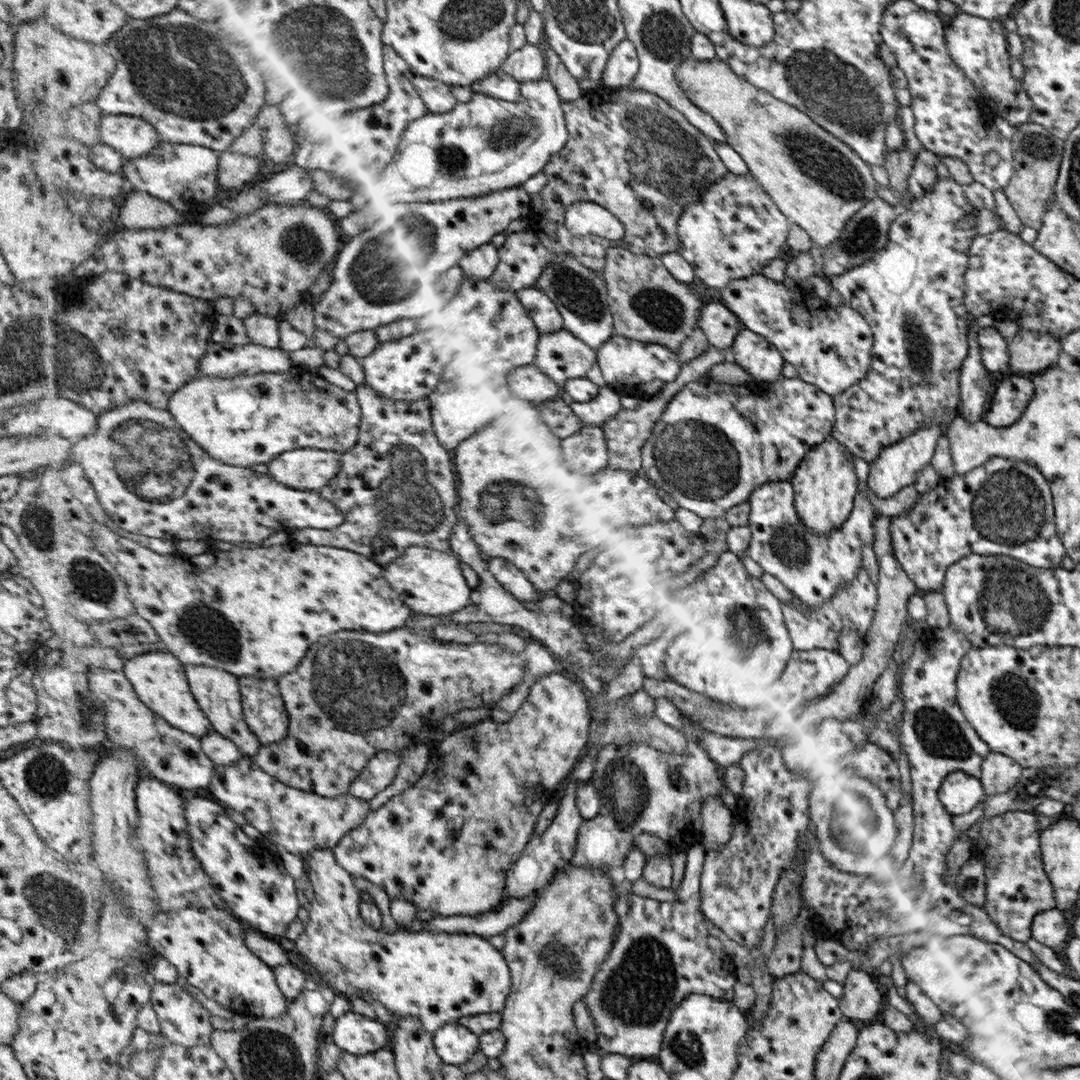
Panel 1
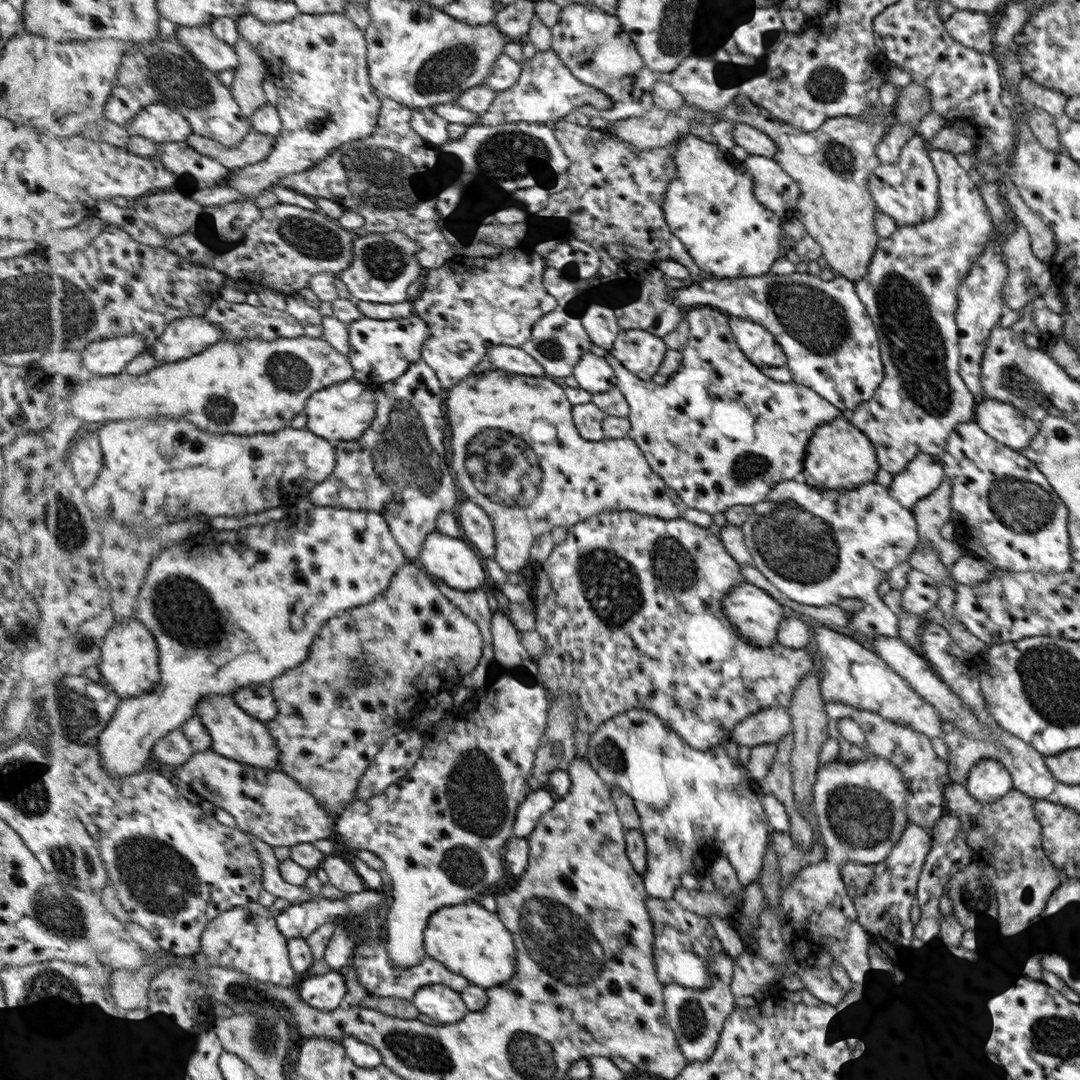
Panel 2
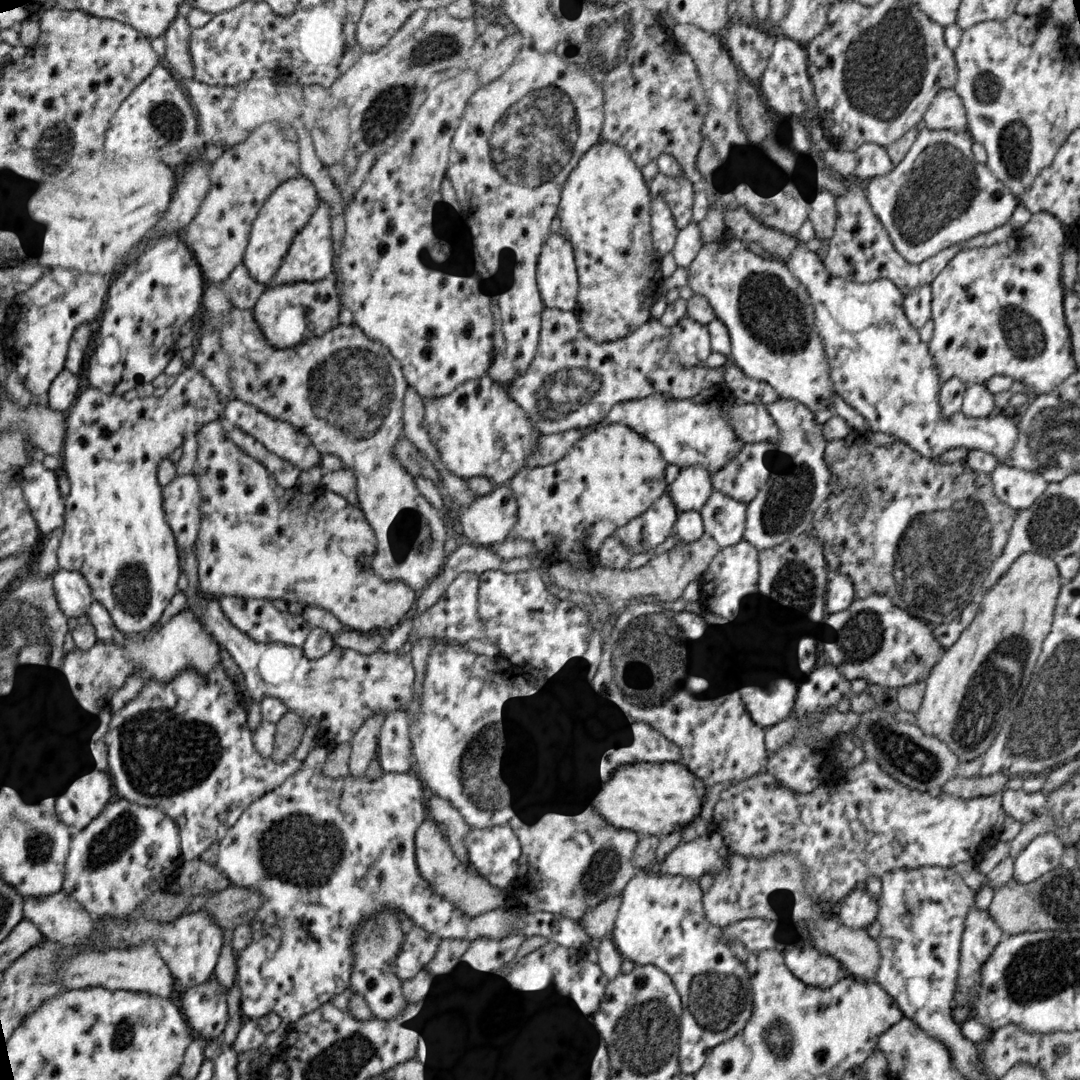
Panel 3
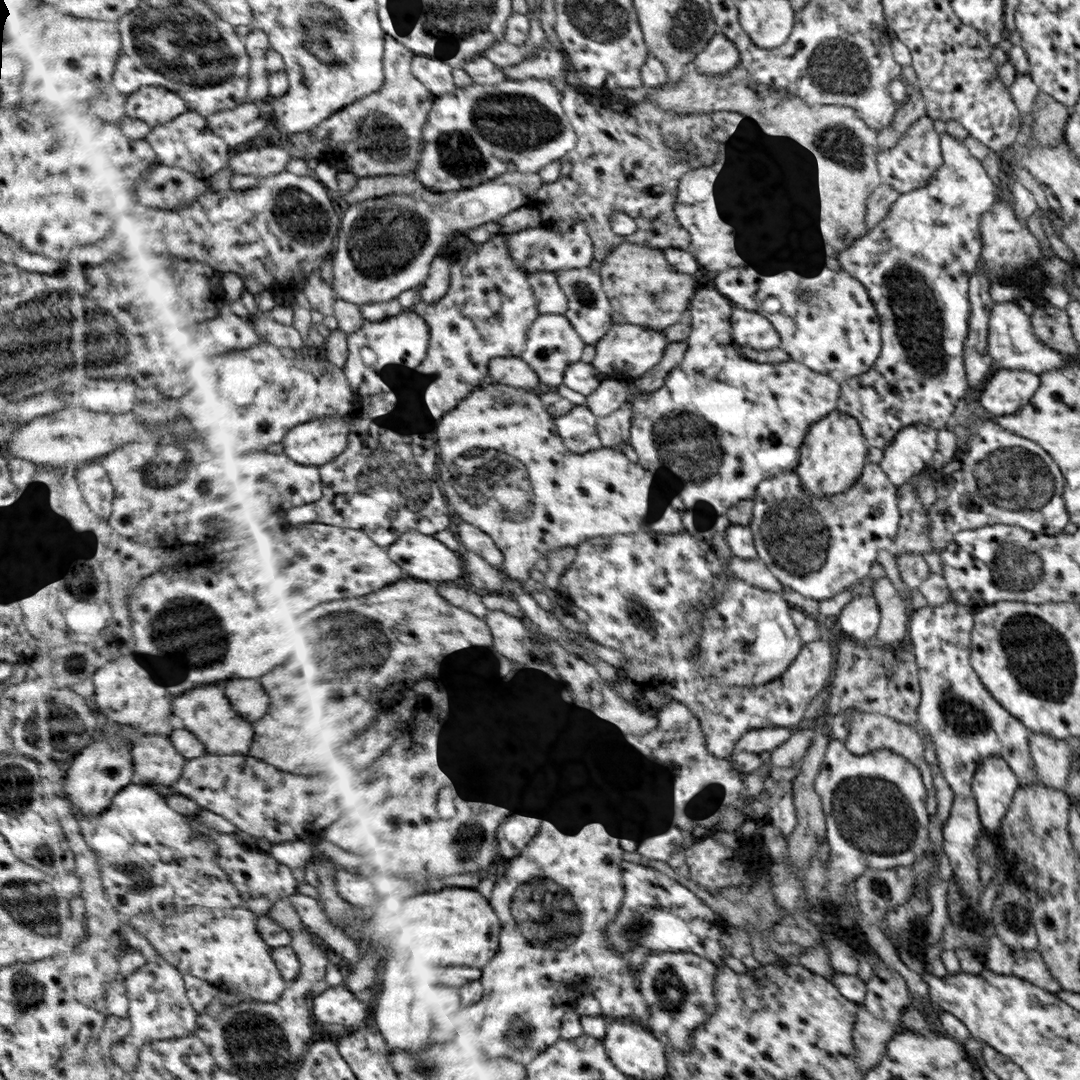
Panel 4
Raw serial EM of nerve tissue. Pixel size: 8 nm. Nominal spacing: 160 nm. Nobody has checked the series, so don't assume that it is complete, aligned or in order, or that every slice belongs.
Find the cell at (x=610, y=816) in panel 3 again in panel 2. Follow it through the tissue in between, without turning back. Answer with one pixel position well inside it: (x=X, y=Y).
(x=844, y=455)

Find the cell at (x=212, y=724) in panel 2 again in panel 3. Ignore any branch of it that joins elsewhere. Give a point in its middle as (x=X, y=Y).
(x=310, y=260)

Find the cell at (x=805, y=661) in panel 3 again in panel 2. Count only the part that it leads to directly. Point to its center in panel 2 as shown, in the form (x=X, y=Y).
(x=710, y=459)

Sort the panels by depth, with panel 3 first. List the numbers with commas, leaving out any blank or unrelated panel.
3, 1, 4, 2

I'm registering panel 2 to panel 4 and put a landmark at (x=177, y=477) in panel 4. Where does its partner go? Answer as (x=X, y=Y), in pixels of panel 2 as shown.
(x=170, y=440)

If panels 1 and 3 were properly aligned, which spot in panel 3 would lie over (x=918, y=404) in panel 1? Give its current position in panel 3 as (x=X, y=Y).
(x=782, y=875)

